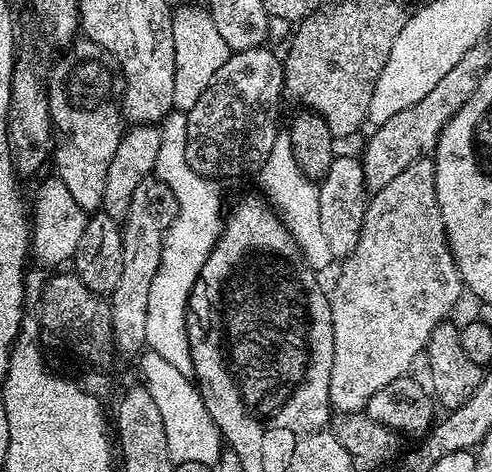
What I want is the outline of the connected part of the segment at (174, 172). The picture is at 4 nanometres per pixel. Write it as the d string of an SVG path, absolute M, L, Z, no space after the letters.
M183 159L157 161L154 176L162 179L170 191L174 191L174 199L178 199L178 215L164 236L162 263L158 263L150 291L152 297L188 297L194 283L200 278L210 251L216 246L216 238L222 228L222 212L216 202L216 189L212 186L215 184L211 177L195 176L190 163Z

